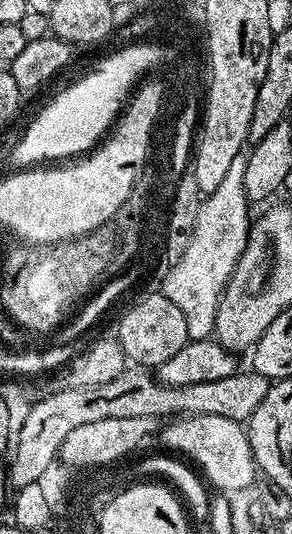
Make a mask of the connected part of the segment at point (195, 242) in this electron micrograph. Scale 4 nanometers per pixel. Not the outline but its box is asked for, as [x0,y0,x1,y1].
[161,153,253,340]

